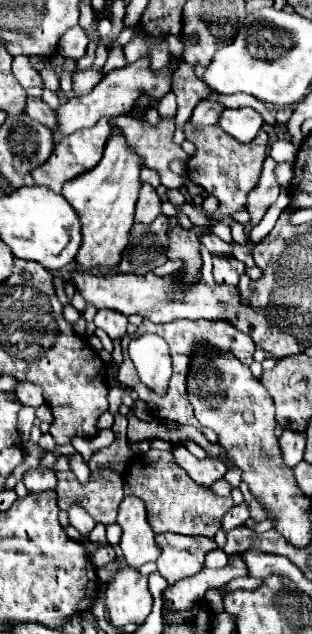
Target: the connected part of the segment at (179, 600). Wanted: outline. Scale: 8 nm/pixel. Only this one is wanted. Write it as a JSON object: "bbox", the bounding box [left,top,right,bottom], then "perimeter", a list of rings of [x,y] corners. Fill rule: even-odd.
{"bbox":[162,556,246,610],"perimeter":[[[230,556],[230,566],[224,568],[202,568],[192,578],[184,578],[162,592],[164,610],[190,610],[196,602],[204,600],[204,592],[208,588],[220,588],[232,578],[246,576],[244,562],[238,556]]]}

